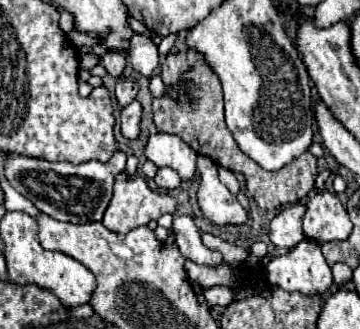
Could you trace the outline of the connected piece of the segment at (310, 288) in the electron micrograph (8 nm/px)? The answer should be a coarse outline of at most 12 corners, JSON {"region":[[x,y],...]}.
{"region":[[304,239],[264,275],[288,293],[324,295],[332,271],[320,243]]}

